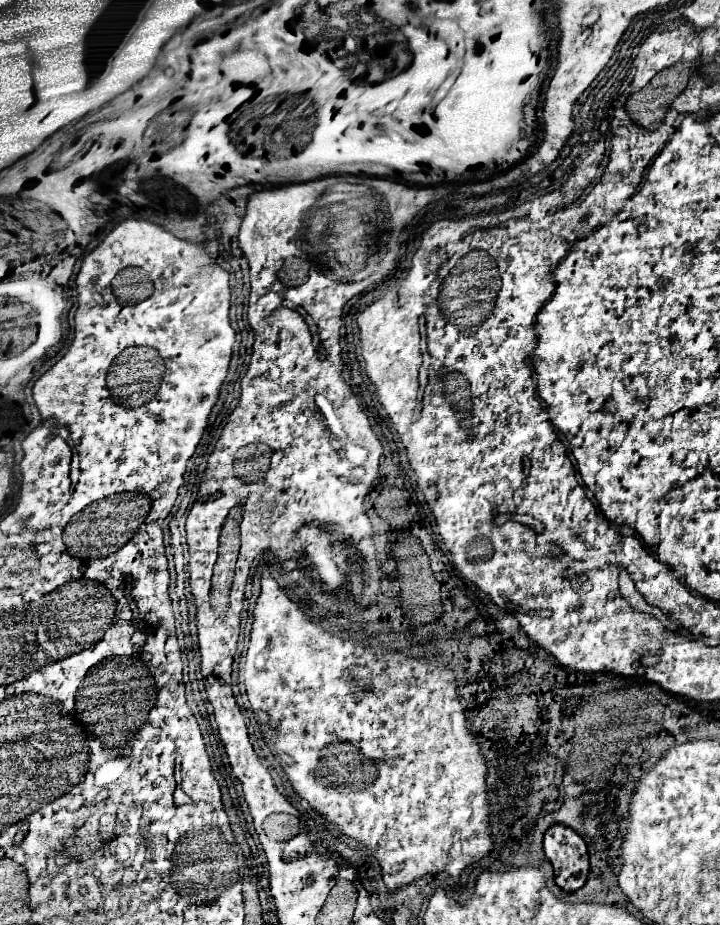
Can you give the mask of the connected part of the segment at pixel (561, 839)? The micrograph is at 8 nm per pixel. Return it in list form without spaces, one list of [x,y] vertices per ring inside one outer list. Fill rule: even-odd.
[[[554,824],[544,834],[544,852],[554,866],[556,884],[574,892],[584,886],[588,878],[588,854],[584,840],[568,826]]]

